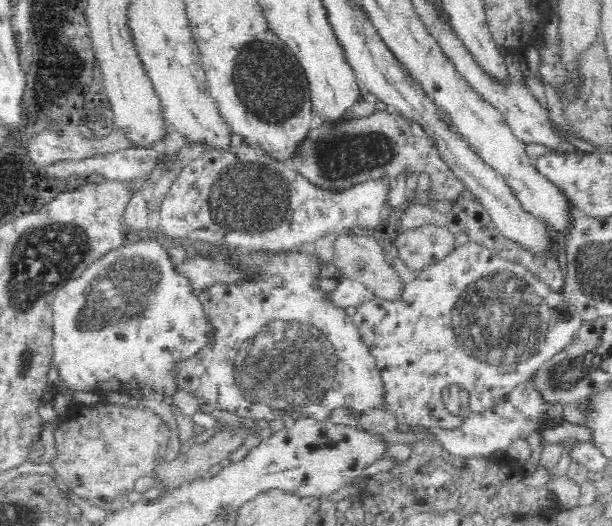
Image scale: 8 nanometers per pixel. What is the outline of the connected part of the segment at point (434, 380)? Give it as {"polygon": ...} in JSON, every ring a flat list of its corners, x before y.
{"polygon":[[466,242,445,258,417,271,412,281,402,281,398,296,368,301,358,306,351,318,375,359,382,378,381,399,397,422,442,427,448,413,444,391,458,389,466,393,472,413,494,410,506,401,510,391,525,384,546,363,540,349,546,341,550,299,555,294,538,278,538,273,526,269,519,261,500,258,492,250]]}

